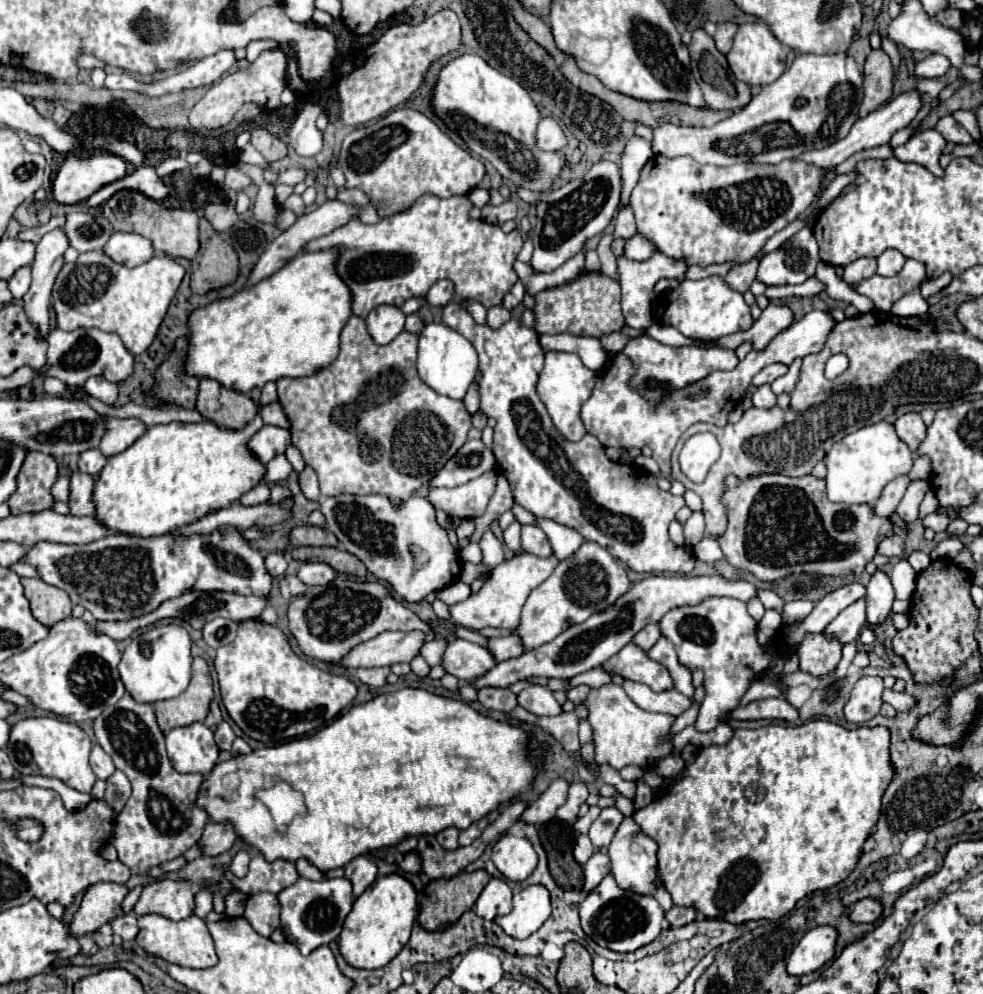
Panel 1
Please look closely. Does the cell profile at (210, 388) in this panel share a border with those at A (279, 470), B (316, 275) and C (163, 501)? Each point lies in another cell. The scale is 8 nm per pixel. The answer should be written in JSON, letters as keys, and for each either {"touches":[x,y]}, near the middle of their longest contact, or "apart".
{"A":"apart","B":{"touches":[223,385]},"C":{"touches":[231,428]}}

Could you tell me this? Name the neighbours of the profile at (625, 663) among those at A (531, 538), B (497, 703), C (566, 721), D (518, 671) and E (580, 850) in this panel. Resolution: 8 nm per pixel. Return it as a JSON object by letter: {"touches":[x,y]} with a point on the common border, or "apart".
{"A":"apart","B":"apart","C":"apart","D":{"touches":[617,652]},"E":"apart"}

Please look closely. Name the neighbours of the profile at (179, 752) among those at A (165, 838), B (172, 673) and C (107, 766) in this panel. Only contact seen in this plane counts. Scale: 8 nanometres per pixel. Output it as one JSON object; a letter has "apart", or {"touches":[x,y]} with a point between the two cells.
{"A":{"touches":[173,766]},"B":"apart","C":"apart"}

